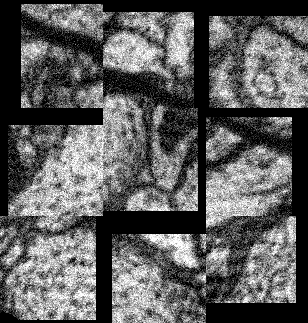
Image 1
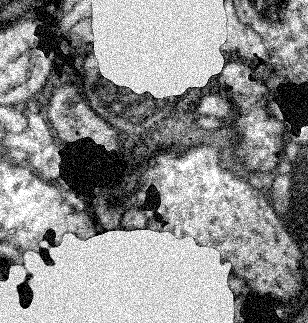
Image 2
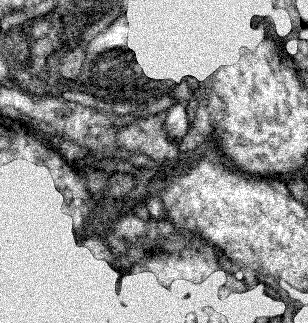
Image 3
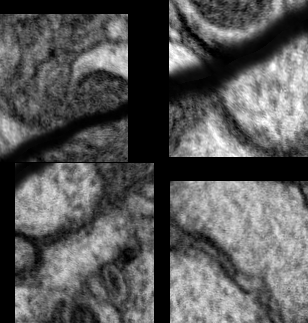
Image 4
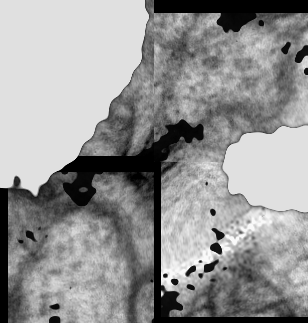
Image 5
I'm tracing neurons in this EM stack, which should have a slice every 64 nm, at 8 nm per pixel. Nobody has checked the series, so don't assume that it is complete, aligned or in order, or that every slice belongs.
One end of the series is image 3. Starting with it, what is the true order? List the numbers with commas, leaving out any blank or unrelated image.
3, 4, 5, 2, 1

